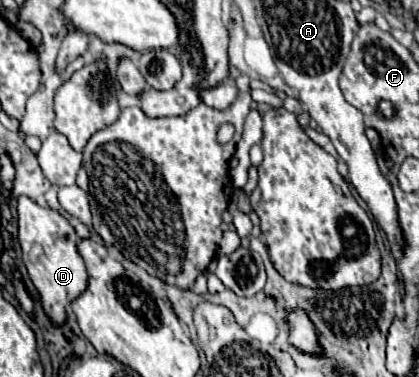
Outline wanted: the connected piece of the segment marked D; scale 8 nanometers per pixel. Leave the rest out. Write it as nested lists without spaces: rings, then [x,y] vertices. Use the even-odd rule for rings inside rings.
[[[29,197],[17,199],[17,213],[19,213],[19,243],[23,247],[23,261],[29,271],[29,277],[37,291],[41,293],[43,309],[51,317],[55,325],[61,325],[65,321],[65,305],[71,303],[81,291],[87,287],[87,271],[83,265],[81,255],[77,253],[77,233],[71,227],[71,223],[55,209],[41,207]],[[39,245],[41,253],[31,259],[33,247]]]

